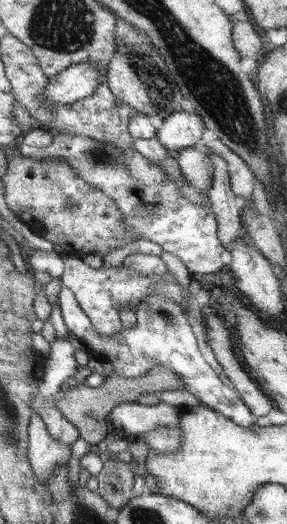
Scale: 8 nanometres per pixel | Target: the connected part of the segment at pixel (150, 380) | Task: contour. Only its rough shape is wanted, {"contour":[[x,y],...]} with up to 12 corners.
{"contour":[[158,367],[146,378],[112,374],[100,389],[80,384],[54,403],[88,444],[110,433],[108,415],[158,391],[186,391]]}

